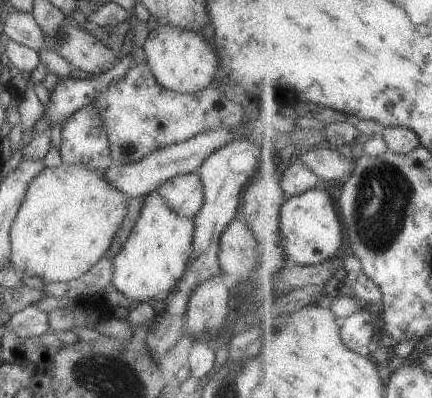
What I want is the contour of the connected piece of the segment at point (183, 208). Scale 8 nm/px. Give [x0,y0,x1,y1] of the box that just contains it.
[159,170,204,219]

